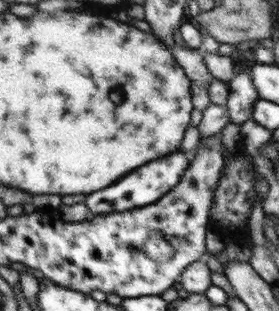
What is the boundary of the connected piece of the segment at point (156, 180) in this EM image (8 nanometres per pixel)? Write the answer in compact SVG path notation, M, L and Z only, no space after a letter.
M183 151L174 152L145 164L145 168L137 168L137 172L131 172L129 176L125 176L125 180L119 180L117 184L113 184L113 188L105 188L101 192L89 194L85 197L84 203L95 215L108 215L109 213L123 212L123 210L128 211L131 208L147 207L159 202L164 194L173 190L180 183L181 177L189 165L190 161Z

